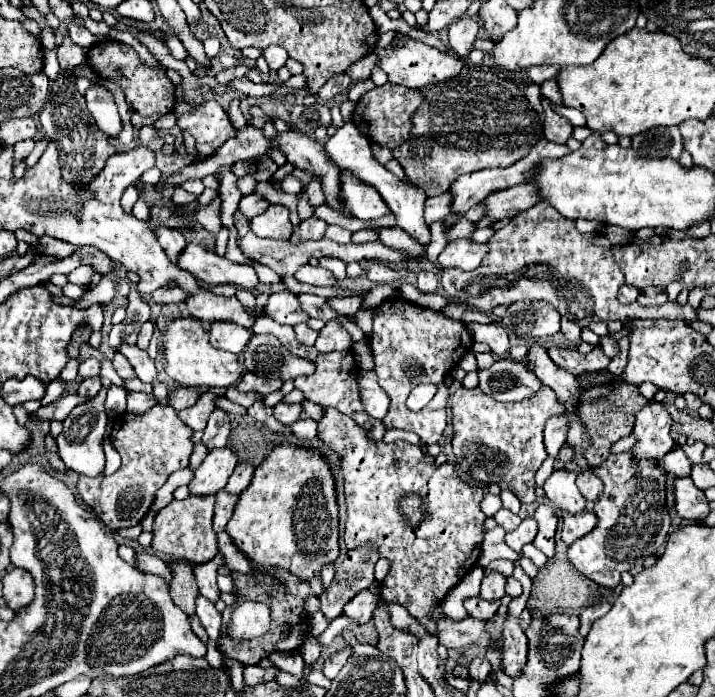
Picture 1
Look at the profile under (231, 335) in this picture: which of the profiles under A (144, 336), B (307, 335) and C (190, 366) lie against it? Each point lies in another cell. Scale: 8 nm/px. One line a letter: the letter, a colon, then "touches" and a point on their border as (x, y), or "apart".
A: apart
B: apart
C: touches (218, 348)

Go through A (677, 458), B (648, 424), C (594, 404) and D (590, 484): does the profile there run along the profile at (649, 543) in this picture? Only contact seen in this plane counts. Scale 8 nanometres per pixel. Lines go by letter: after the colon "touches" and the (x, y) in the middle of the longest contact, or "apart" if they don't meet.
A: touches (662, 469)
B: touches (641, 461)
C: touches (604, 462)
D: touches (601, 482)

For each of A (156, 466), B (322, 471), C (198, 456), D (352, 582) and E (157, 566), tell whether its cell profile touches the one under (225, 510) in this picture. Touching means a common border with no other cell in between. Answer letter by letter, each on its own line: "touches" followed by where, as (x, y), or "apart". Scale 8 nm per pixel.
A: apart
B: touches (232, 513)
C: apart
D: apart
E: apart

